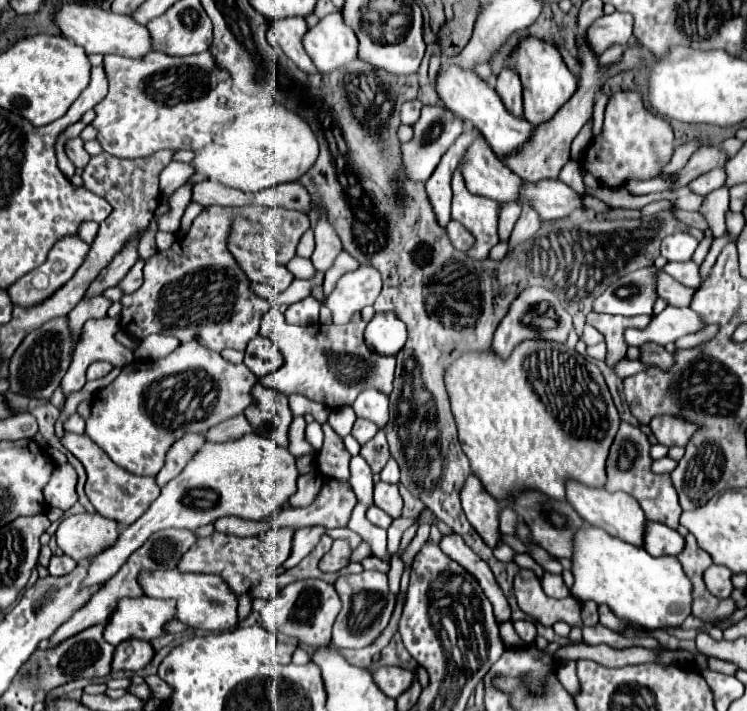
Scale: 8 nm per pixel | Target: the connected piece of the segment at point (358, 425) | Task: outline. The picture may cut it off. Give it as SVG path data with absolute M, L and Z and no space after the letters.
M358 417L356 423L354 423L354 427L352 427L352 435L354 435L354 439L356 439L360 445L364 445L366 441L370 441L376 433L378 433L378 425L374 425L370 419Z

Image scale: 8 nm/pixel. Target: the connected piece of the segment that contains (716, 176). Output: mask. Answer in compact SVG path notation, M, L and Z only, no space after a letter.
M718 167L718 169L712 169L712 171L700 175L698 179L694 179L688 187L690 187L696 195L706 195L706 193L710 193L710 191L722 187L724 181L726 181L726 171L724 171L724 167Z

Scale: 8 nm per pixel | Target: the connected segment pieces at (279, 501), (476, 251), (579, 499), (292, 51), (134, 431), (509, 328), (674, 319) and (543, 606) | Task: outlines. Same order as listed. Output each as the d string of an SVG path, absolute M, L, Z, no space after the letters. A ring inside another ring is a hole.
M250 433L242 439L224 441L224 443L206 443L188 463L186 469L174 481L168 481L156 501L148 507L148 511L128 525L118 541L100 553L84 579L84 585L104 583L118 573L124 561L142 545L146 539L162 529L198 529L216 521L218 517L234 515L242 519L260 521L270 517L278 507L282 507L288 497L296 491L296 459L290 455L288 449L278 447L272 439Z
M460 169L454 171L452 191L452 219L462 223L474 235L474 245L466 251L466 255L482 261L498 243L498 213L502 205L494 199L472 195L464 185Z
M570 481L566 485L566 497L568 497L568 503L580 513L580 517L586 523L600 527L600 529L608 531L610 535L614 535L626 543L632 543L638 547L644 545L644 531L646 531L648 519L642 513L642 507L638 505L638 501L634 501L634 497L630 497L628 493L622 493L622 491L610 493L606 489L590 489L586 485Z
M288 17L282 21L272 21L270 29L278 35L278 43L282 51L286 53L286 57L290 57L296 63L298 69L302 69L308 75L314 75L318 71L302 45L302 37L308 31L306 21L302 17Z
M182 343L178 349L174 349L170 355L158 361L138 361L124 365L120 375L110 385L98 391L92 403L92 415L86 421L86 435L100 449L104 449L116 465L128 469L130 473L156 475L164 465L164 457L170 445L178 441L184 433L208 431L210 427L244 413L244 409L252 403L254 379L256 379L254 373L244 363L234 365L224 361L220 353L202 349L198 343ZM172 375L174 375L174 395L172 395L174 399L170 399L170 403L166 405L160 387Z
M528 287L524 289L518 299L510 305L508 315L502 319L502 323L498 325L496 333L494 333L494 341L492 341L492 351L506 359L510 357L510 353L516 349L516 345L520 345L522 341L528 339L542 339L542 341L558 341L558 343L566 343L570 331L574 331L572 325L572 317L570 313L566 313L564 305L560 303L560 299L546 287Z
M666 307L660 315L654 315L650 325L646 329L626 329L624 339L628 345L640 347L642 343L654 341L658 345L666 345L666 343L674 343L678 337L698 331L702 329L704 323L700 321L700 317L688 309L688 307Z
M520 569L514 579L514 595L518 601L518 607L540 621L546 627L552 627L556 621L566 621L568 625L584 627L580 619L582 603L576 597L564 597L564 599L550 599L542 587L540 579L530 569Z

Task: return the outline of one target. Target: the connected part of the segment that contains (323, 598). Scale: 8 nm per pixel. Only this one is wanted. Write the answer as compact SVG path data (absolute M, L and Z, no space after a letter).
M306 579L306 581L294 581L286 585L274 599L276 607L276 621L278 631L296 637L300 643L306 645L328 645L330 643L330 631L334 625L334 619L340 611L340 599L336 589L320 579Z

